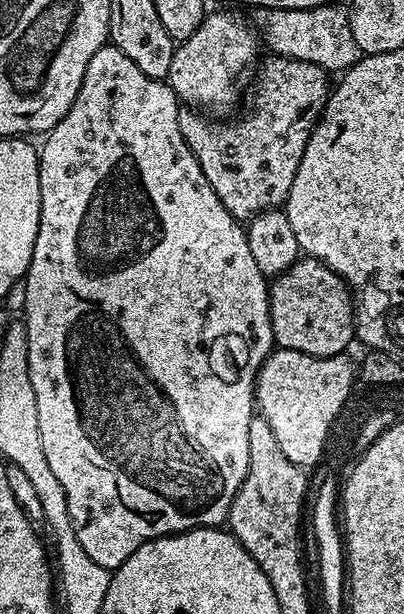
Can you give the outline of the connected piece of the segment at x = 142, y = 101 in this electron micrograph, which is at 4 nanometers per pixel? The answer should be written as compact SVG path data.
M106 45L94 53L90 59L90 65L86 65L86 77L82 77L82 89L78 89L78 97L74 105L70 107L70 113L58 121L58 125L53 131L47 132L44 148L39 148L40 157L40 188L42 189L42 205L40 206L40 224L38 225L38 237L34 241L34 253L28 266L28 273L23 280L24 286L24 316L22 322L28 331L28 376L30 385L34 385L34 397L38 401L38 433L42 436L42 453L46 453L46 462L58 477L58 482L62 484L62 489L66 493L66 505L70 509L70 521L74 525L74 533L78 536L78 541L82 544L82 549L86 549L86 554L98 565L115 569L134 553L146 541L166 537L167 535L179 535L182 531L189 531L195 527L219 527L227 520L228 510L242 485L242 481L248 472L248 462L250 461L250 421L254 414L254 396L256 393L256 374L260 371L260 366L264 360L272 354L274 350L274 340L272 337L272 318L270 317L270 301L268 300L269 280L258 269L258 264L254 262L254 256L250 254L247 230L242 226L241 220L235 219L222 205L218 193L210 189L210 181L206 181L206 173L198 165L190 145L180 132L178 117L182 107L178 102L172 88L162 79L151 79L122 53L111 45Z

